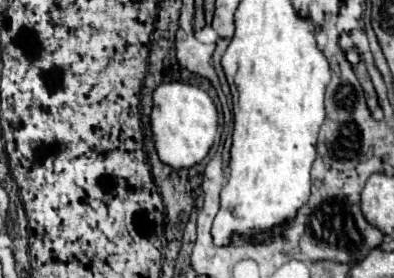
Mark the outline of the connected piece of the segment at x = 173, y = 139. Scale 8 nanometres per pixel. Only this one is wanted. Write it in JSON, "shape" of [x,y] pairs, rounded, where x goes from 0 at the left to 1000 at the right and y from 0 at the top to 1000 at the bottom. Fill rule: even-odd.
{"shape":[[[409,299],[388,335],[383,457],[404,572],[439,608],[475,608],[515,579],[551,486],[551,385],[505,313],[475,299]]]}

